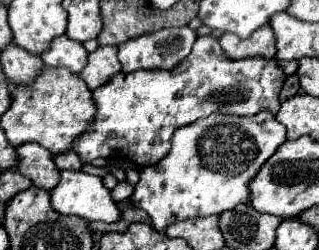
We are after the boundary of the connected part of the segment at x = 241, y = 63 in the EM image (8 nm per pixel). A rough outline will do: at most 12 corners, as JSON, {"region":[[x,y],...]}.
{"region":[[211,36],[171,70],[115,74],[73,150],[157,164],[213,112],[279,110],[275,60]]}

